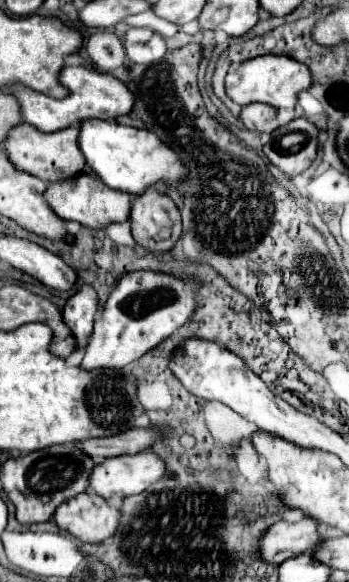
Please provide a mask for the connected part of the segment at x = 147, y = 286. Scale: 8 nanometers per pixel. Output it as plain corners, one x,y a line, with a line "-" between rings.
134,271
122,277
116,289
110,293
94,333
86,347
86,355
80,363
84,369
124,369
132,361
140,359
146,351
156,347
164,337
182,327
196,311
194,293
200,285
194,279
180,279
168,273

